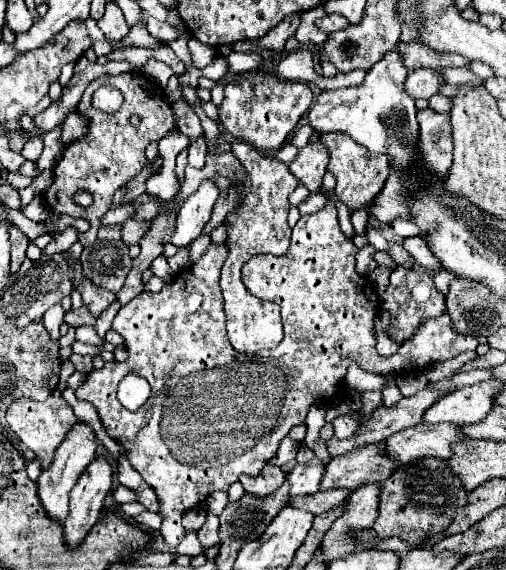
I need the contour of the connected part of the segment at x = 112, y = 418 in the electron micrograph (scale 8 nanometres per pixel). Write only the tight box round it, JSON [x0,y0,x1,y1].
[77,202,477,546]

